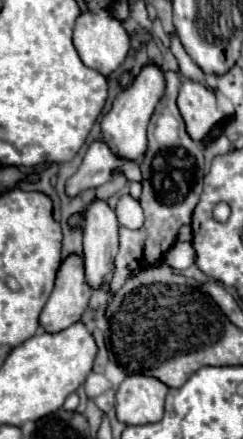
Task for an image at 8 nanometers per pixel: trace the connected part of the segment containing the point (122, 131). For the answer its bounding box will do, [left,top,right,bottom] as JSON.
[101,63,165,159]

